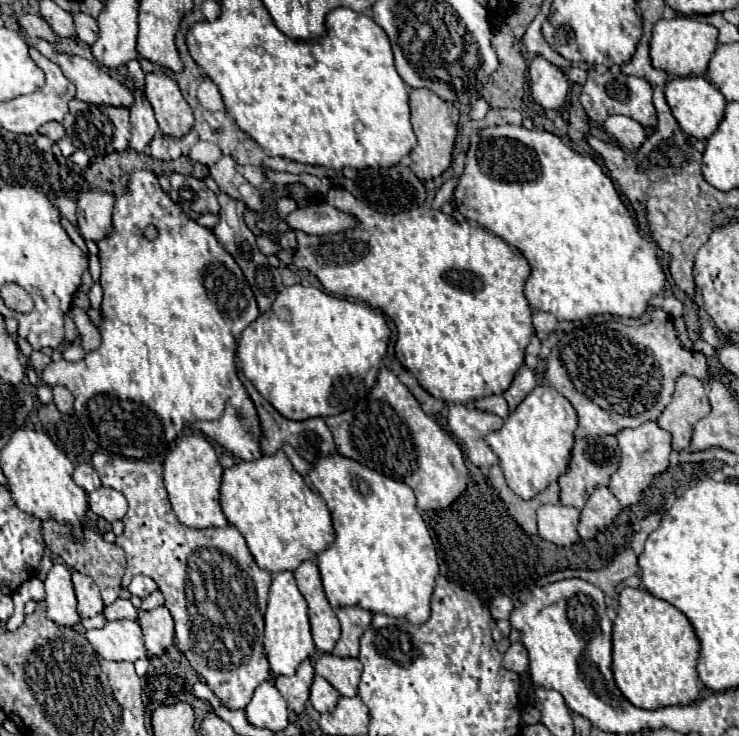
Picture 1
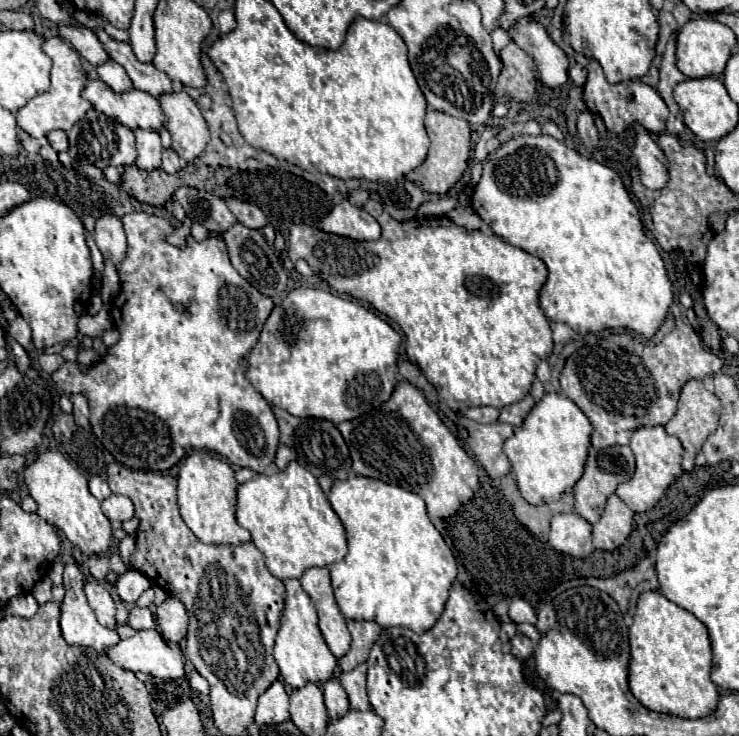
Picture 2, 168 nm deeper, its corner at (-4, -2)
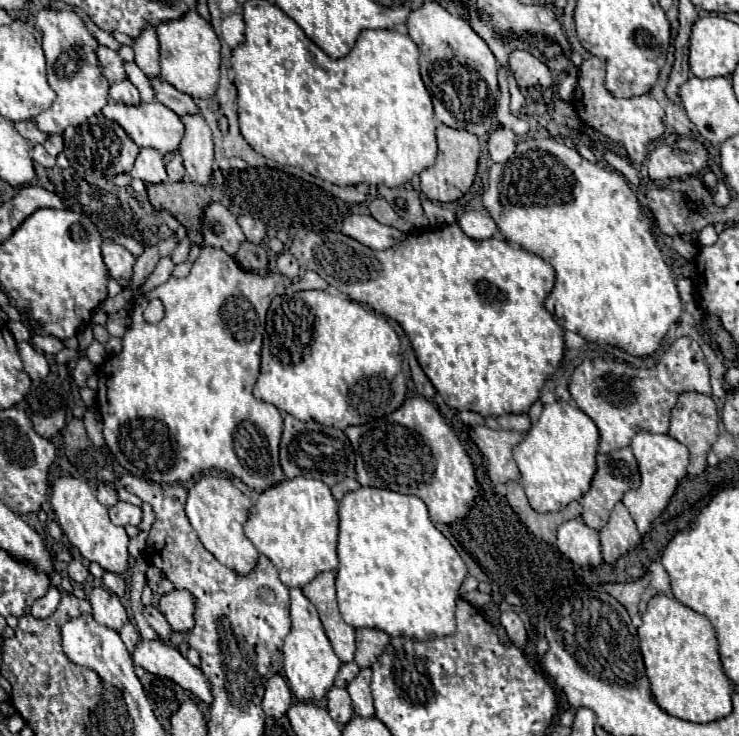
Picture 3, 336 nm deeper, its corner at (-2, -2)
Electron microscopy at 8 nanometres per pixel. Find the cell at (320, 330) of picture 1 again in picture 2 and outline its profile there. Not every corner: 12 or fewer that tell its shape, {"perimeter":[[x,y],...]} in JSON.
{"perimeter":[[302,287],[246,377],[294,417],[342,423],[390,397],[400,335]]}

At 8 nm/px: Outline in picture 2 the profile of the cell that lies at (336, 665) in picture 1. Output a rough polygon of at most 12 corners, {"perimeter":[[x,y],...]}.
{"perimeter":[[366,663],[342,673],[338,681],[352,709],[370,709]]}

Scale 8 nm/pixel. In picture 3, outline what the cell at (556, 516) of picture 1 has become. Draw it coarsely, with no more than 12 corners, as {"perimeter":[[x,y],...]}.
{"perimeter":[[560,525],[556,545],[580,567],[602,563],[598,531]]}

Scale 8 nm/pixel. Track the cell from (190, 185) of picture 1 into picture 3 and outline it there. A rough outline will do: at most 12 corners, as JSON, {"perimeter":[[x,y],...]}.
{"perimeter":[[220,203],[204,211],[204,245],[236,255],[246,241]]}

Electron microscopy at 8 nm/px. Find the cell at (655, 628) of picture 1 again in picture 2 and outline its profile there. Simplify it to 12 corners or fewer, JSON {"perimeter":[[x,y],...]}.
{"perimeter":[[658,591],[638,597],[630,691],[686,719],[716,709],[708,631]]}

